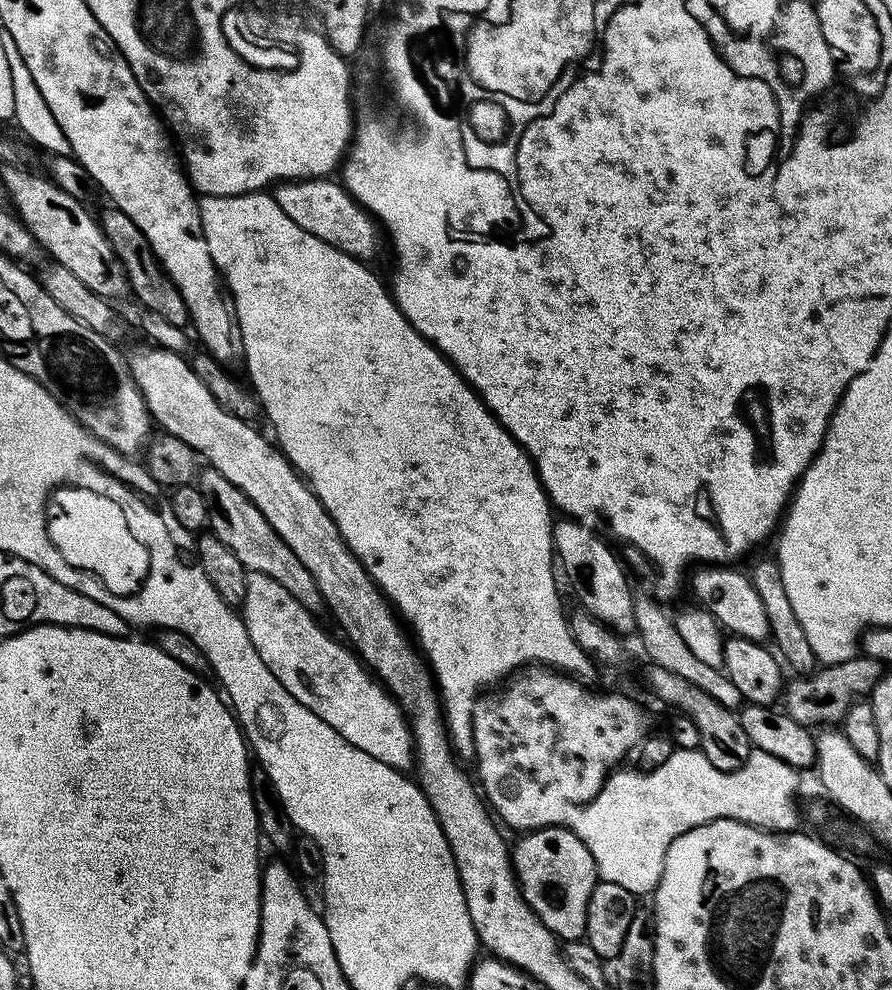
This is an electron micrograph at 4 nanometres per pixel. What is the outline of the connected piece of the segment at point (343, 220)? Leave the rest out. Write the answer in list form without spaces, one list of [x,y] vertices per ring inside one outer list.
[[[317,178],[314,180],[286,180],[277,183],[274,195],[278,206],[297,226],[302,226],[306,234],[314,234],[314,238],[322,238],[330,246],[342,250],[347,256],[353,256],[358,261],[371,261],[376,247],[382,240],[382,232],[372,213],[367,212],[356,203],[356,199],[346,191],[343,183],[332,178]]]

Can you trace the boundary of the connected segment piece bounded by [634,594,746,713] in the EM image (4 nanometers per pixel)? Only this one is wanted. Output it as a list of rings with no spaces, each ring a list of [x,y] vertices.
[[[640,594],[634,600],[634,622],[636,623],[634,632],[636,636],[640,635],[640,640],[644,643],[645,650],[648,651],[649,657],[647,659],[651,663],[670,670],[670,674],[678,674],[678,678],[686,678],[686,682],[690,682],[701,688],[706,694],[710,694],[714,698],[714,702],[718,702],[718,706],[733,713],[744,708],[746,701],[727,673],[720,668],[700,662],[683,642],[681,635],[678,634],[675,619],[671,615],[668,617],[663,608],[655,604],[658,602],[651,595],[649,596]]]

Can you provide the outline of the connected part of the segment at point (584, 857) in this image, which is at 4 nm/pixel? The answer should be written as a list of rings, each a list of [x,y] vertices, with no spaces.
[[[553,826],[550,828],[537,828],[523,833],[517,844],[510,848],[512,858],[512,871],[516,874],[516,883],[520,885],[520,892],[524,901],[530,906],[534,915],[545,924],[552,935],[561,941],[578,940],[587,930],[587,903],[590,902],[591,892],[594,890],[598,877],[596,863],[586,850],[586,846],[568,826]]]

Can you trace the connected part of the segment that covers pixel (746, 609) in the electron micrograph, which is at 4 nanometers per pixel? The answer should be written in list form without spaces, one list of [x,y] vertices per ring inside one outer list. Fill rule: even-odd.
[[[700,566],[691,573],[692,576],[692,592],[696,595],[695,603],[699,607],[708,611],[712,615],[721,629],[725,633],[731,634],[733,637],[752,640],[756,643],[765,643],[771,631],[769,628],[768,618],[766,616],[763,602],[758,594],[758,590],[752,585],[751,579],[747,575],[744,576],[740,572],[735,572],[732,566]]]

